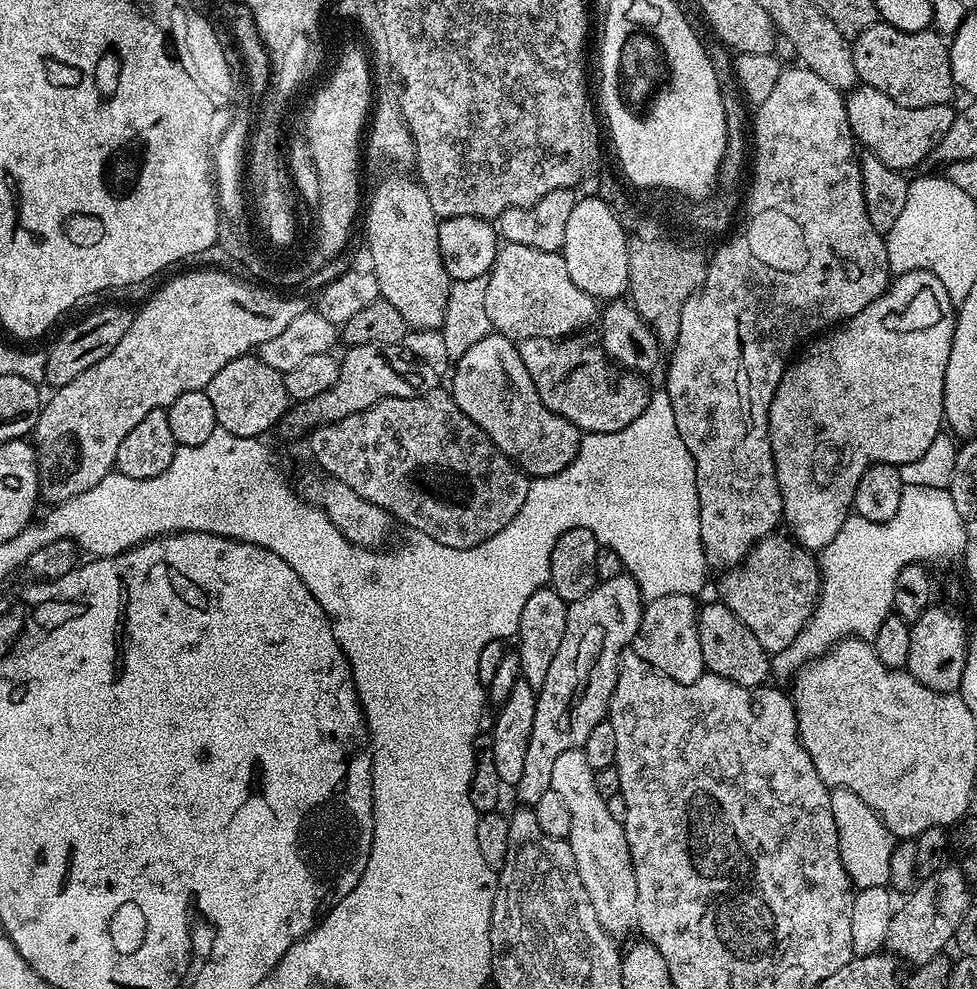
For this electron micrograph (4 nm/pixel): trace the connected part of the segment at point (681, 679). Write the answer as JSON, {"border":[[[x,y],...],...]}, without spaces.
{"border":[[[666,594],[666,598],[647,601],[638,634],[630,645],[631,651],[637,652],[657,672],[669,676],[671,680],[677,680],[680,684],[693,684],[706,672],[702,662],[702,644],[698,642],[696,602],[686,594]]]}

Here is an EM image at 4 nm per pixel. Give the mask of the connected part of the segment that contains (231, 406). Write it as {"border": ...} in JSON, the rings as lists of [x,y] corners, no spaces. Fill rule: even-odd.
{"border":[[[256,354],[239,356],[226,362],[226,366],[214,374],[206,391],[210,406],[214,406],[217,425],[231,436],[263,437],[263,432],[271,424],[279,425],[283,421],[285,412],[290,408],[290,397],[283,375],[266,366],[266,362],[262,362]]]}

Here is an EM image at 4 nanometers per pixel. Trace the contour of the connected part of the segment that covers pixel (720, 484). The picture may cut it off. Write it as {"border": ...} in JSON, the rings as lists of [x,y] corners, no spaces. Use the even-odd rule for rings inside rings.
{"border":[[[803,66],[795,67],[796,68],[785,67],[783,71],[781,71],[778,82],[774,85],[773,92],[766,98],[766,102],[762,102],[755,109],[756,121],[753,122],[752,128],[750,124],[750,144],[753,149],[756,147],[756,153],[753,154],[752,152],[750,156],[750,164],[752,160],[752,185],[748,188],[748,197],[743,197],[742,215],[739,217],[738,223],[735,227],[727,233],[726,238],[720,240],[722,242],[717,246],[716,253],[711,253],[711,255],[708,256],[706,278],[700,284],[700,289],[698,289],[693,296],[689,297],[688,301],[682,306],[680,321],[678,322],[676,343],[671,345],[670,348],[670,352],[672,352],[672,361],[668,364],[668,385],[666,385],[666,391],[668,397],[670,398],[670,406],[674,406],[674,422],[678,426],[678,434],[684,439],[686,450],[690,450],[692,461],[696,467],[696,489],[698,490],[698,502],[700,503],[700,533],[702,534],[704,559],[709,565],[724,564],[720,566],[731,566],[733,564],[739,564],[740,561],[743,560],[744,555],[746,555],[746,553],[749,552],[749,550],[751,550],[758,541],[762,538],[773,535],[773,533],[779,529],[776,527],[781,527],[784,518],[784,507],[782,506],[782,494],[780,493],[778,478],[776,477],[776,467],[774,466],[774,458],[772,457],[770,438],[768,437],[768,415],[770,414],[770,402],[774,398],[774,390],[778,390],[778,382],[782,378],[785,368],[788,367],[790,361],[793,359],[794,353],[809,338],[815,337],[817,334],[823,333],[825,330],[839,325],[841,322],[851,318],[854,314],[861,312],[861,310],[866,306],[870,306],[870,302],[874,302],[874,298],[881,296],[881,294],[888,289],[890,283],[890,273],[888,270],[888,246],[885,237],[878,230],[874,230],[874,226],[870,222],[870,214],[867,210],[866,198],[864,197],[864,179],[860,173],[860,160],[857,159],[856,156],[858,141],[853,135],[852,127],[848,121],[848,105],[845,97],[837,88],[830,86],[830,82],[825,82],[823,78],[818,78],[818,74],[814,74],[814,70],[810,70],[809,68]]]}

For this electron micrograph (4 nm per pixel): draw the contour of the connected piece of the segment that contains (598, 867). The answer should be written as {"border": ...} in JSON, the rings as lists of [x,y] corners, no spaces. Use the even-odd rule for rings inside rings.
{"border":[[[583,748],[568,750],[554,761],[550,782],[551,791],[562,798],[562,803],[570,814],[570,828],[566,839],[576,877],[582,882],[604,931],[613,938],[624,936],[631,928],[633,931],[636,924],[638,898],[624,825],[614,822],[608,809],[608,801],[599,794],[595,786],[595,772],[590,762],[586,762]]]}

